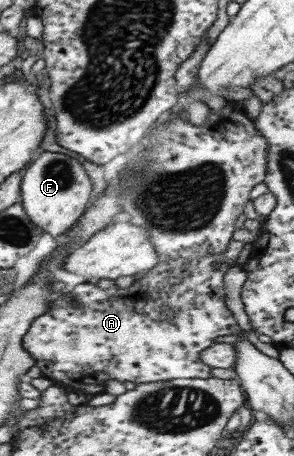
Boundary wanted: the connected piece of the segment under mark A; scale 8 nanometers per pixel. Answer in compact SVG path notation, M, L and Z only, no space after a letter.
M223 253L158 262L125 289L114 285L101 290L88 282L78 284L71 292L56 295L48 304L48 312L32 320L22 349L34 359L33 365L40 369L42 377L70 386L76 392L88 393L80 386L105 384L107 380L136 384L211 377L211 368L199 361L199 353L210 348L219 336L242 334L224 303L223 277L230 267L224 263Z

